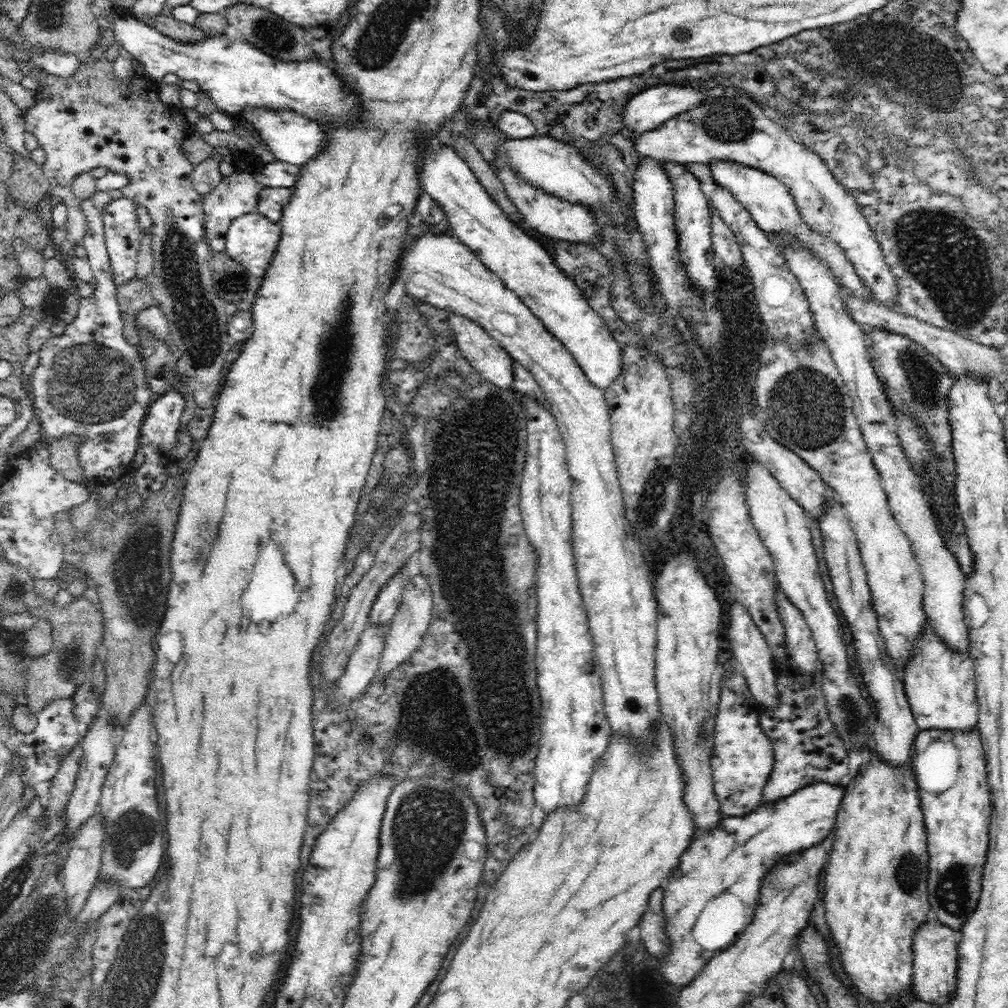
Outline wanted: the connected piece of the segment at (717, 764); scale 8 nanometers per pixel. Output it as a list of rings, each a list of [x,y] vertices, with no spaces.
[[[723,663],[718,714],[714,716],[714,747],[711,750],[713,789],[722,816],[741,817],[762,803],[762,790],[770,778],[775,762],[772,742],[760,723],[765,708],[750,692],[745,676],[737,664]]]

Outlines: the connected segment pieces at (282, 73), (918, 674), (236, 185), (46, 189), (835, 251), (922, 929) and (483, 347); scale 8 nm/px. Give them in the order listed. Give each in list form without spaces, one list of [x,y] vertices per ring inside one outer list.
[[[117,11],[109,22],[116,42],[143,64],[145,74],[153,83],[162,81],[166,74],[176,74],[180,81],[194,80],[220,111],[231,115],[248,107],[274,111],[290,109],[326,126],[346,122],[356,106],[356,100],[346,90],[347,86],[342,86],[336,78],[332,66],[321,65],[314,59],[302,62],[280,60],[244,40],[232,40],[223,33],[210,35],[204,42],[177,42],[127,12]]]
[[[926,620],[913,646],[915,652],[900,674],[907,699],[919,731],[960,730],[977,728],[979,702],[974,678],[974,661],[969,651],[954,651],[936,635],[930,621]]]
[[[237,167],[236,170],[240,170],[240,172],[234,172],[234,174],[230,174],[230,176],[223,176],[218,186],[216,186],[212,192],[208,192],[208,194],[203,196],[203,213],[206,228],[204,239],[206,239],[206,245],[212,249],[213,254],[225,250],[225,238],[230,223],[236,217],[256,211],[260,191],[266,187],[256,182],[253,174],[258,171],[258,169],[255,167],[248,170],[248,172],[244,172],[244,170],[239,167]]]
[[[15,152],[14,168],[8,182],[10,198],[20,203],[38,204],[46,194],[51,192],[51,186],[44,176],[43,165],[28,156]]]
[[[712,161],[709,167],[715,183],[733,194],[733,197],[748,210],[752,220],[760,227],[760,230],[768,235],[787,234],[791,238],[797,238],[805,250],[812,250],[817,254],[819,260],[824,260],[831,267],[832,273],[838,277],[838,283],[841,287],[848,287],[848,289],[853,290],[857,298],[874,300],[870,290],[867,290],[861,278],[856,275],[852,263],[848,263],[844,257],[840,246],[836,245],[832,239],[810,229],[801,219],[794,197],[789,193],[786,185],[782,184],[775,176],[756,167],[747,167],[732,161]]]
[[[924,921],[912,937],[913,977],[912,991],[916,998],[926,1003],[941,1005],[947,1003],[956,992],[958,945],[954,929],[935,921]]]
[[[456,313],[448,320],[458,349],[482,379],[498,388],[512,389],[514,370],[509,352],[473,320]]]

